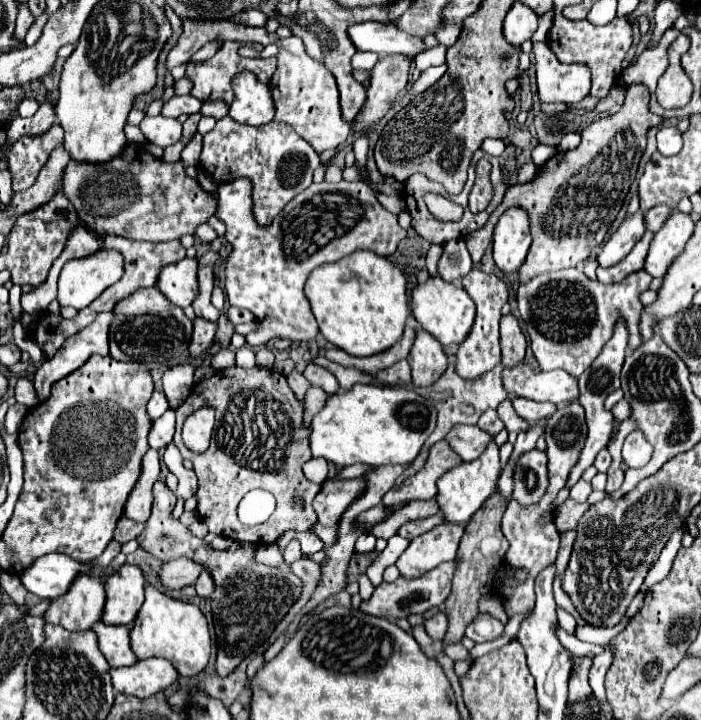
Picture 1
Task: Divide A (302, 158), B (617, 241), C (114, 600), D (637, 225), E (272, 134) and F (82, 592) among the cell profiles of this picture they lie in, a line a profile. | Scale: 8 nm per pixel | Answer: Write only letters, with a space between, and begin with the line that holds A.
A E
B D
C
F

